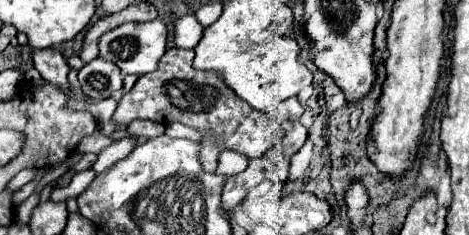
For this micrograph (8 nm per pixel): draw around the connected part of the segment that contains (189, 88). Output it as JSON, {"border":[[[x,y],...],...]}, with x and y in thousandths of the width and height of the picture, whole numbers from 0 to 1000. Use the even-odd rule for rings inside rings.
{"border":[[[358,209],[333,302],[303,319],[277,387],[256,404],[239,515],[277,523],[286,506],[320,506],[350,532],[380,515],[426,566],[452,566],[452,591],[439,600],[426,643],[431,719],[443,736],[461,719],[461,677],[478,634],[507,643],[525,668],[559,668],[580,617],[588,617],[588,600],[597,600],[601,540],[584,523],[576,489],[512,430],[512,413],[503,413],[461,311],[426,311],[409,294],[409,226],[409,209]]]}

